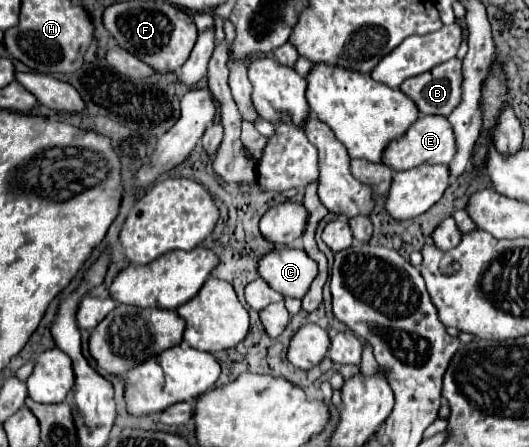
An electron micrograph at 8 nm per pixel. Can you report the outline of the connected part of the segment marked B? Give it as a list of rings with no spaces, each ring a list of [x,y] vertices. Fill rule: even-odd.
[[[454,57],[450,61],[438,63],[434,69],[418,75],[418,77],[410,77],[400,85],[400,91],[404,95],[408,95],[420,109],[420,113],[424,115],[442,115],[448,117],[462,101],[462,59]]]

